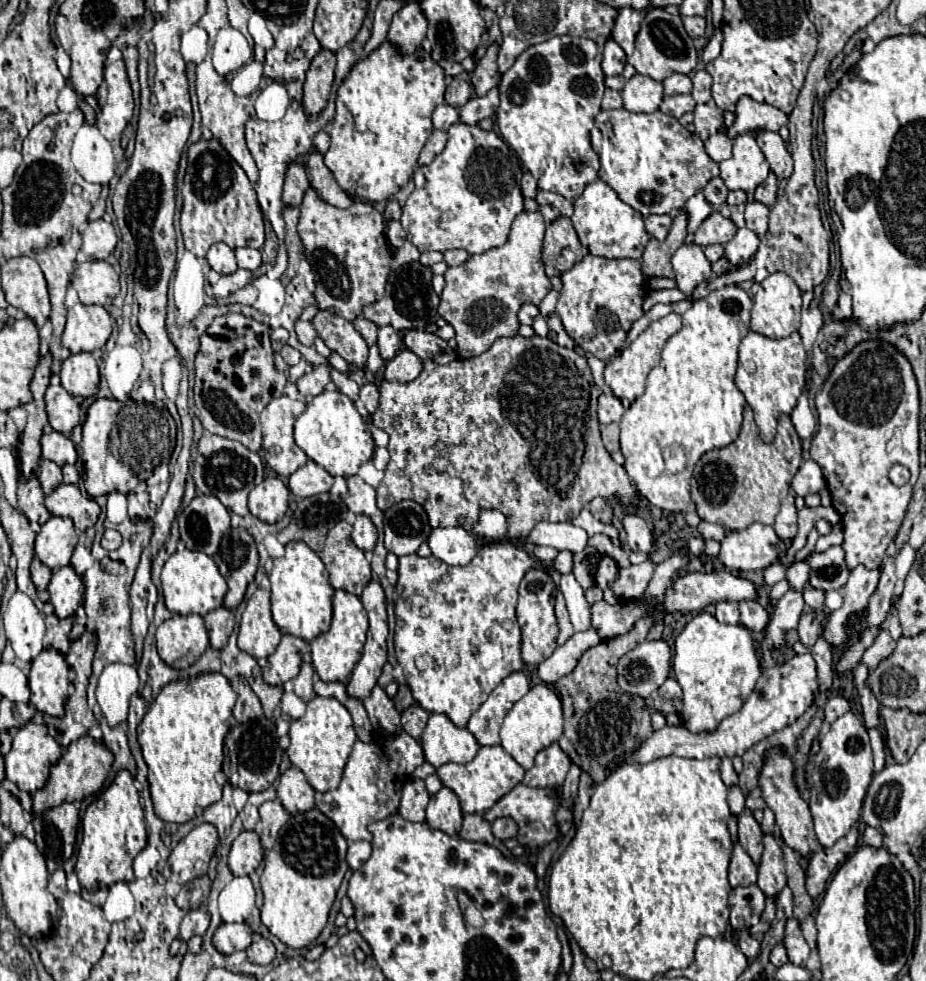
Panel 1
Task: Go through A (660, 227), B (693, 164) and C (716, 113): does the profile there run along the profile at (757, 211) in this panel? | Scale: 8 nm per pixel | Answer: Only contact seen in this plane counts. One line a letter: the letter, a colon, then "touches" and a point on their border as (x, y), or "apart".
A: apart
B: apart
C: apart

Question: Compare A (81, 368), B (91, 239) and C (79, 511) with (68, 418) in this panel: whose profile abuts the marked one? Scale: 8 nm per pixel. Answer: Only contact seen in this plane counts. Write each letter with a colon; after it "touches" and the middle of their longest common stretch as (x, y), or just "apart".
A: touches (66, 389)
B: apart
C: apart

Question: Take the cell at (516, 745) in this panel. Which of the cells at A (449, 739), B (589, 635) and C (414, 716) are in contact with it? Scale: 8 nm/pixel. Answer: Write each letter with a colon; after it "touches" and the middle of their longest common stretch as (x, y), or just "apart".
A: apart
B: touches (545, 683)
C: apart

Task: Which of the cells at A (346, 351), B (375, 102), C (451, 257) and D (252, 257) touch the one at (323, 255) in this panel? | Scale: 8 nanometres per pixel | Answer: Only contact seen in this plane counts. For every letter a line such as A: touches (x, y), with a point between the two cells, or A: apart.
A: touches (336, 313)
B: touches (362, 201)
C: apart
D: apart

